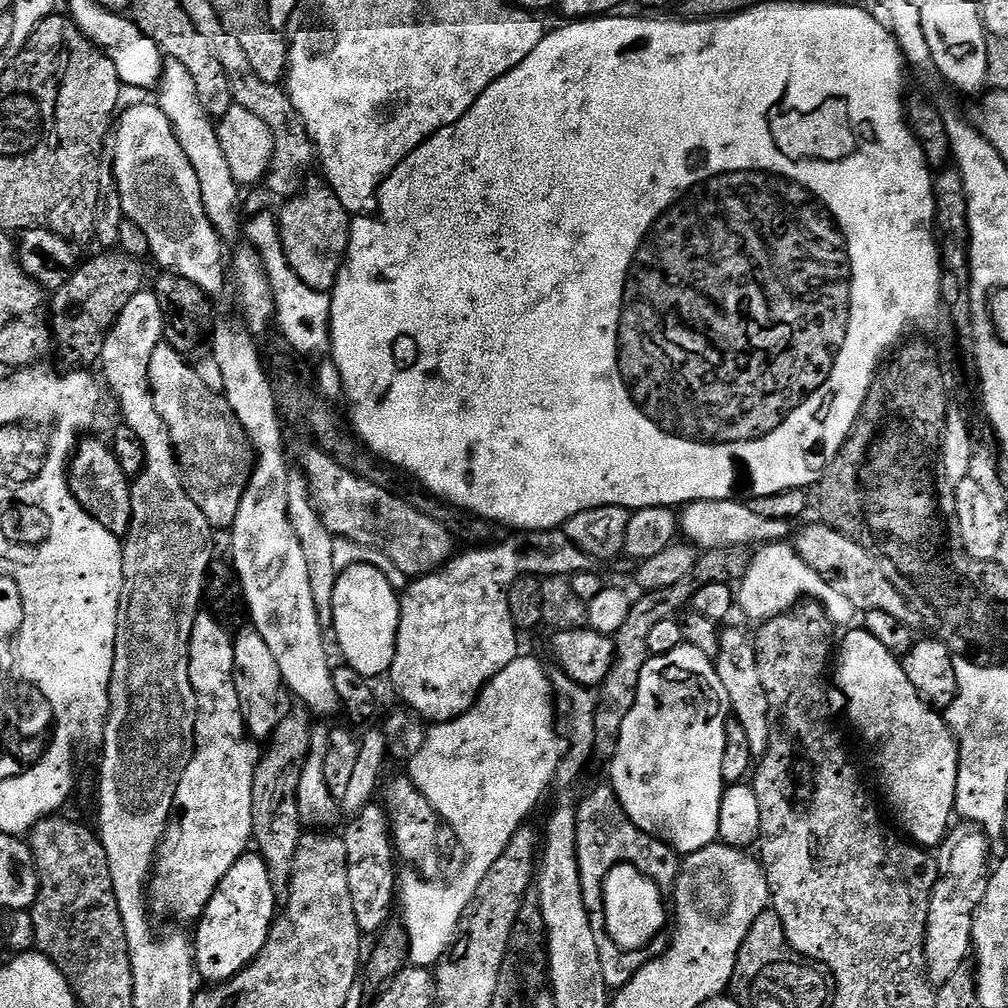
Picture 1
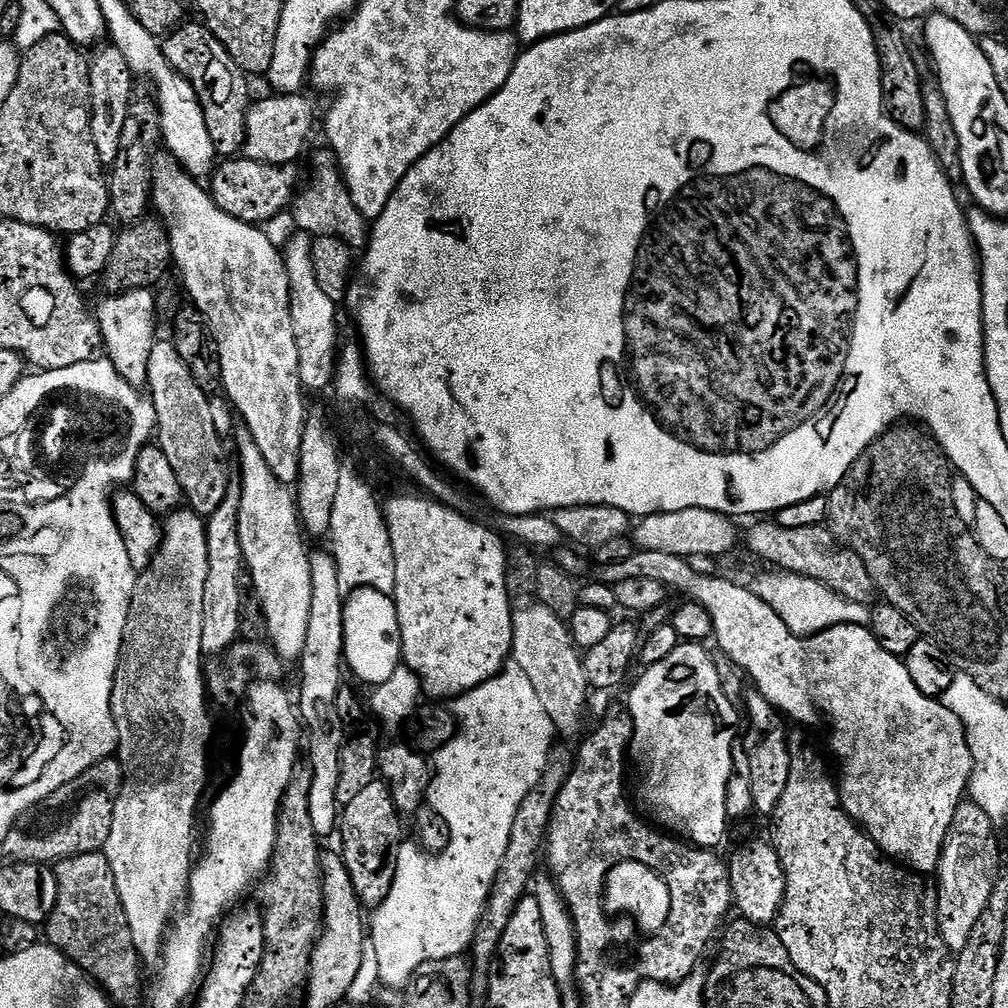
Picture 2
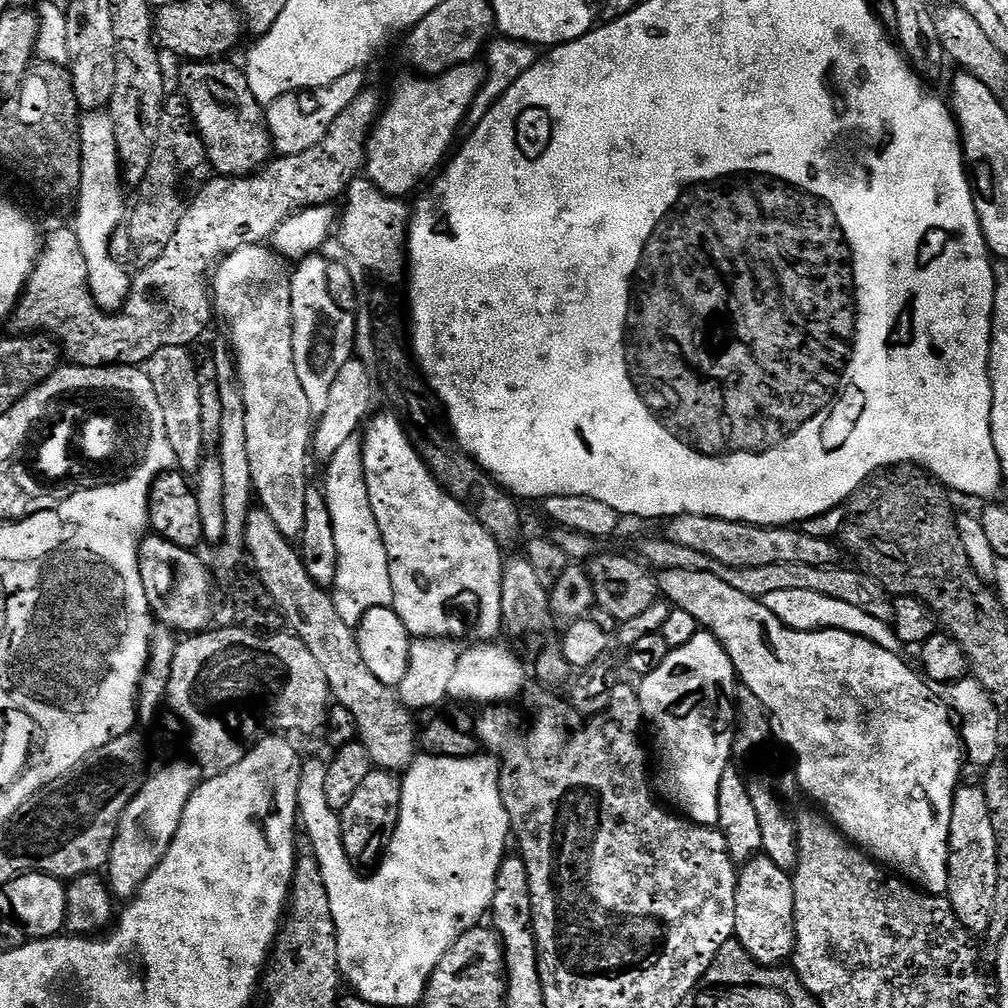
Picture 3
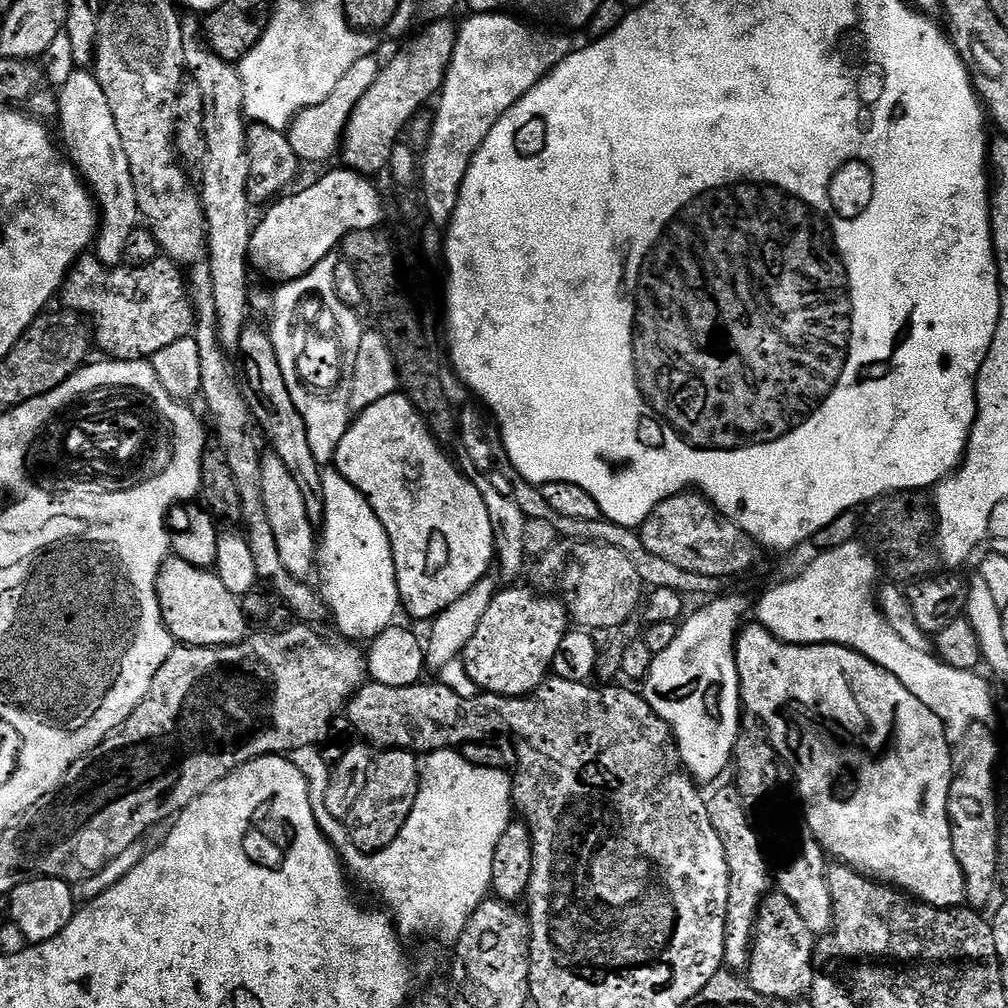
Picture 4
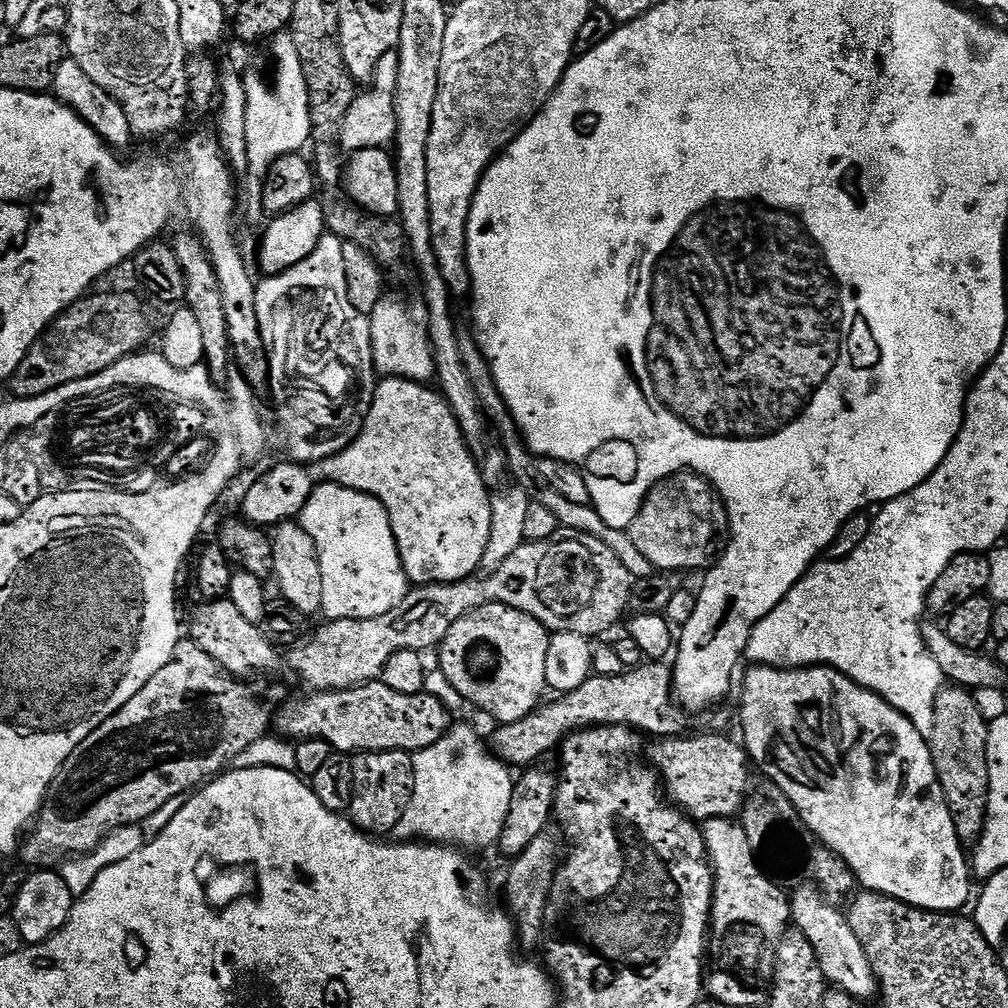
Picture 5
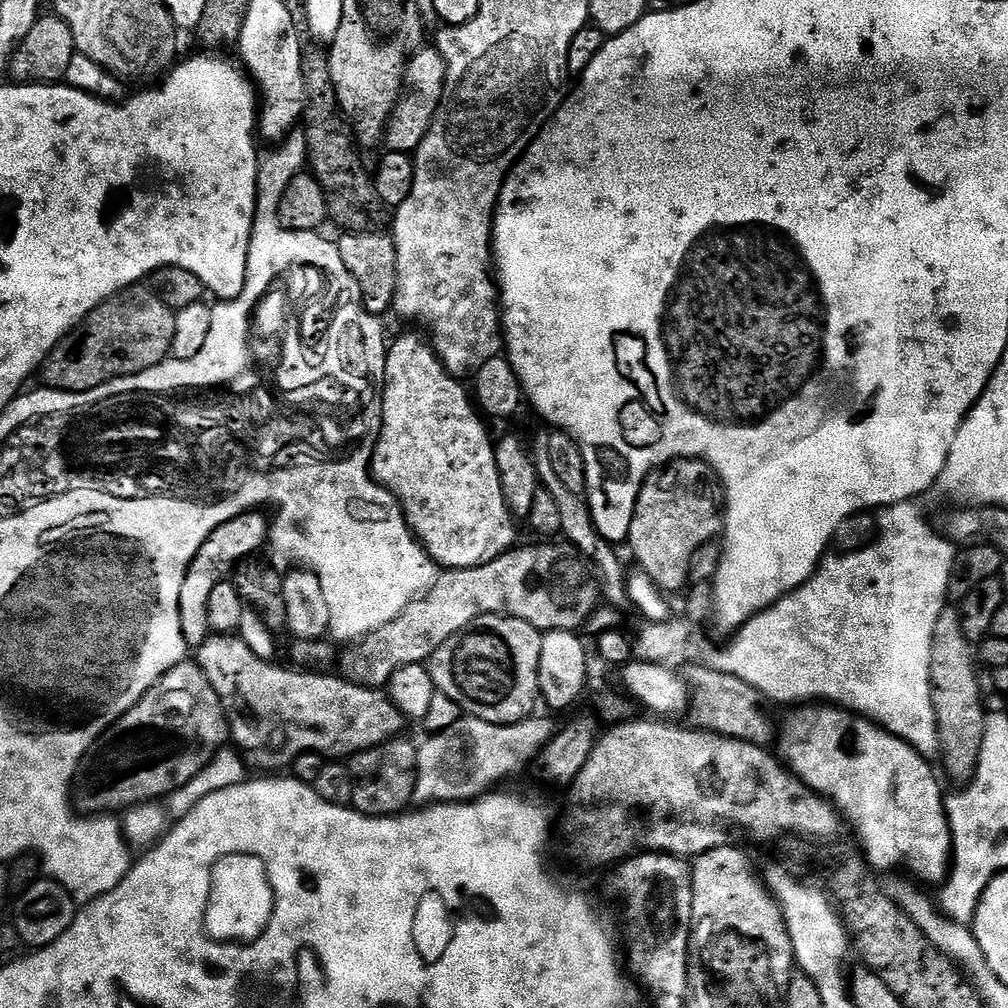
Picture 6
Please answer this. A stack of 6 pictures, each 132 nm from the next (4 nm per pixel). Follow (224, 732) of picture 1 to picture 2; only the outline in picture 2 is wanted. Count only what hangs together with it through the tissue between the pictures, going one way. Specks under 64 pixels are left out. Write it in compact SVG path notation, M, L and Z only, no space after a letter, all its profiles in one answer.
M239 475L228 477L226 496L222 498L214 514L206 517L206 554L210 558L210 570L206 574L206 598L202 618L202 650L215 658L236 643L240 635L240 572L245 571L241 543L239 541L239 503L242 502L242 482Z

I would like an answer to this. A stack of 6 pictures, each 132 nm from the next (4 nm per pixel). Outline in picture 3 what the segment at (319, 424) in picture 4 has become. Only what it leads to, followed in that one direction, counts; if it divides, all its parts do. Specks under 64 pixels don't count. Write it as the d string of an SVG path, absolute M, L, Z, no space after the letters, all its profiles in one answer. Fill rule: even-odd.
M320 254L305 256L303 260L297 263L292 275L291 284L291 322L292 328L292 350L294 352L294 365L296 374L302 384L302 390L306 393L307 401L314 408L324 407L326 398L330 394L330 386L334 384L337 378L338 370L343 368L354 356L354 336L355 336L355 315L346 310L342 310L342 306L338 306L338 302L334 302L330 297L329 287L326 283L328 277L329 261ZM322 320L332 320L336 326L336 342L333 348L333 360L327 375L320 375L312 367L312 334L318 326L318 322Z

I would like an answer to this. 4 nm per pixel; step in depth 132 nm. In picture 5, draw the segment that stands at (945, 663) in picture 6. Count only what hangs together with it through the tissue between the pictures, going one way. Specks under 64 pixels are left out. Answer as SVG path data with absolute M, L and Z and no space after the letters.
M959 686L941 688L936 699L934 734L930 737L932 757L938 774L938 782L954 818L954 830L961 844L972 846L977 843L984 829L988 813L988 725L984 712L973 693Z

